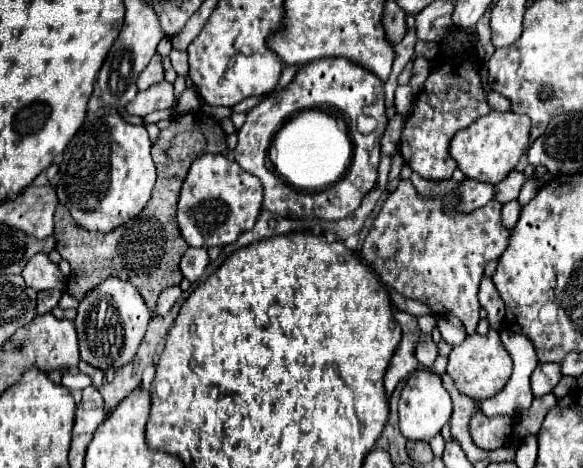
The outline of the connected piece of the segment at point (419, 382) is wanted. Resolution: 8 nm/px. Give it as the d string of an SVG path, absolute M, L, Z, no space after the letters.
M415 370L399 398L399 428L407 440L423 440L429 442L441 428L449 422L451 416L451 396L443 388L441 378L431 370Z

